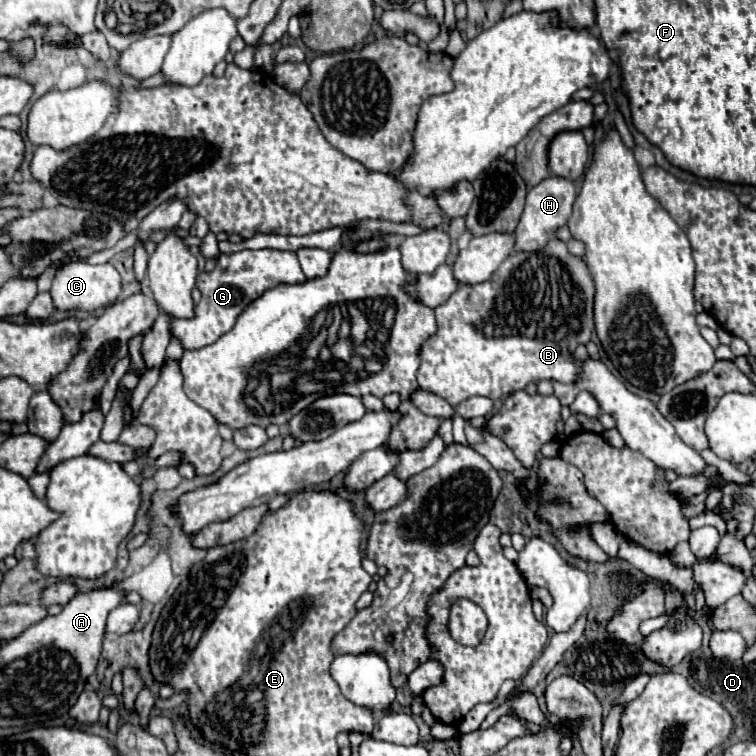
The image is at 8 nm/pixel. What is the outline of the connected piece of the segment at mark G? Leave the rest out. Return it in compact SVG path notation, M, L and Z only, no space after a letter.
M240 250L234 254L220 254L216 268L210 272L204 270L196 278L196 288L200 290L202 300L194 310L194 318L174 320L172 336L180 338L184 348L202 348L204 344L212 344L212 340L218 340L232 328L244 304L256 300L256 296L260 296L264 290L274 288L276 284L298 284L304 280L306 276L302 274L294 252Z

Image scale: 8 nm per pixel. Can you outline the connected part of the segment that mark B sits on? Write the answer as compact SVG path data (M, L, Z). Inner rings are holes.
M558 238L536 252L512 252L492 274L490 280L480 284L462 284L436 312L438 332L424 344L422 364L418 370L418 384L424 390L444 396L444 400L456 408L460 402L472 396L486 396L500 400L516 390L524 390L528 382L542 378L574 382L576 362L572 352L578 344L588 344L594 330L594 280L584 264L576 256L568 256L566 244Z

